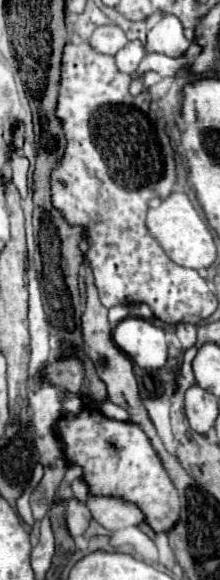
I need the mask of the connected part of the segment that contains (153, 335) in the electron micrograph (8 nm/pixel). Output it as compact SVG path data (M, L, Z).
M125 318L123 322L117 324L117 328L113 332L113 338L115 338L117 346L137 366L141 366L147 372L159 370L165 364L165 360L167 360L167 338L165 338L165 332L161 328L157 328L155 324L151 324L149 320L145 320L145 318Z

